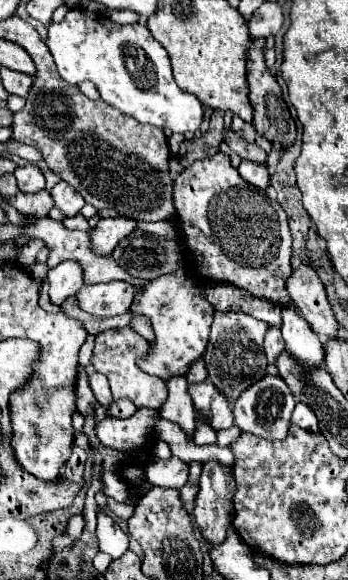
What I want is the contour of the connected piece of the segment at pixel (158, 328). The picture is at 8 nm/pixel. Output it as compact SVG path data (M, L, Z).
M179 269L175 273L167 273L155 281L149 281L145 289L135 295L131 311L149 317L157 335L155 345L149 347L147 357L139 361L139 367L145 373L157 375L161 379L187 375L189 363L199 359L207 347L209 327L215 313L213 305L205 299L203 285L195 279L195 275L189 269Z

